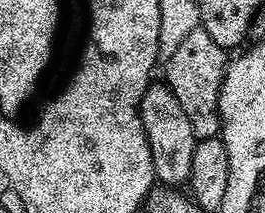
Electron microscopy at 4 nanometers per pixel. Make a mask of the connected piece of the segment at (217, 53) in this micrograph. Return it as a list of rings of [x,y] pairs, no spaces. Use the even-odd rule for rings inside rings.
[[[203,29],[191,32],[184,38],[179,49],[164,64],[164,82],[179,97],[179,105],[183,105],[183,113],[187,113],[187,121],[191,121],[191,129],[198,139],[211,139],[220,132],[221,110],[219,97],[227,66],[226,48],[215,45],[211,37]]]

